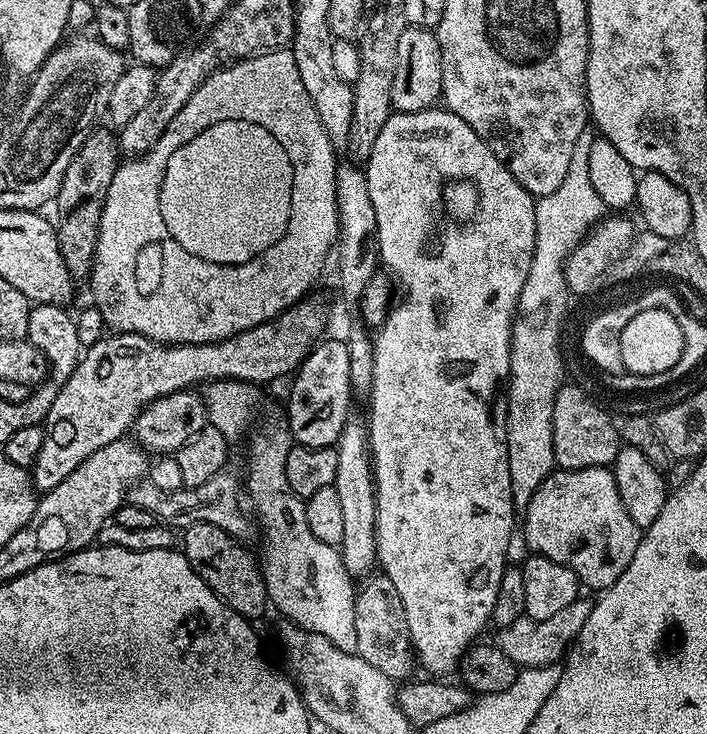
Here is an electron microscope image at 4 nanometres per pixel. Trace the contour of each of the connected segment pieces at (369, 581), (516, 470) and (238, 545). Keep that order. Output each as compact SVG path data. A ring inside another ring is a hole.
M373 574L367 577L363 584L357 591L354 606L354 634L358 634L355 653L366 658L370 666L382 670L382 674L386 674L386 678L393 682L407 681L413 675L411 672L412 664L414 668L414 653L402 598L398 590L394 590L394 582L390 582L386 575Z
M588 130L580 135L578 146L574 146L574 158L570 158L570 170L566 170L566 178L562 178L562 186L558 186L554 194L539 197L534 210L534 258L530 262L530 274L526 274L526 282L522 286L520 301L514 313L510 379L506 384L510 486L512 503L520 510L528 507L538 486L542 486L556 464L552 445L552 419L560 363L557 361L554 342L561 312L564 311L564 262L588 235L588 231L606 215L602 198L594 186L590 186L588 177L588 148L593 139L593 133Z
M191 524L189 528L183 529L182 536L184 557L202 578L202 582L206 582L206 586L214 590L214 594L223 604L230 606L245 618L260 616L264 611L269 611L268 587L261 565L257 557L255 560L244 549L245 545L241 541L213 524Z

